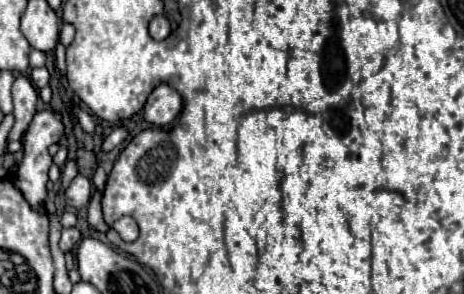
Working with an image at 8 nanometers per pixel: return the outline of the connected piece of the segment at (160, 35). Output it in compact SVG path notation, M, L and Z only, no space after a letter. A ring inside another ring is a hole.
M155 16L149 24L149 34L155 38L155 40L165 40L169 34L171 34L171 26L169 26L169 20L165 16Z

